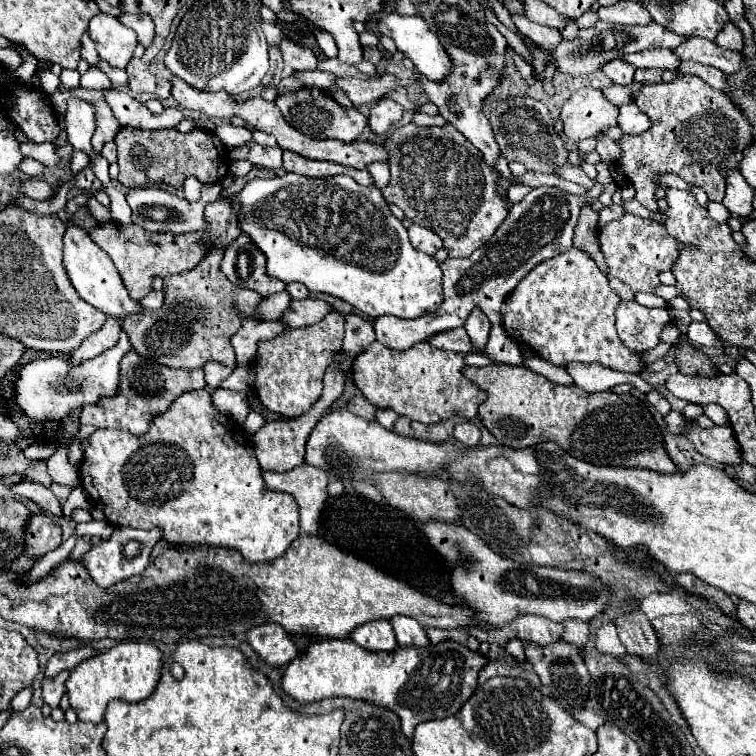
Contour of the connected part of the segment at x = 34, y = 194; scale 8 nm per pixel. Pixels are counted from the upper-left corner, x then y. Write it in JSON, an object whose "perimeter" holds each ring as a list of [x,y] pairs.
{"perimeter":[[[26,180],[26,182],[20,182],[18,192],[22,196],[34,198],[34,200],[52,200],[56,196],[54,186],[48,184],[46,180]]]}

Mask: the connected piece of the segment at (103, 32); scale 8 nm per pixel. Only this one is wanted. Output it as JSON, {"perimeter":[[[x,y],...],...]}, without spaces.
{"perimeter":[[[98,14],[90,20],[88,34],[96,44],[98,56],[114,68],[126,68],[136,48],[136,32],[110,14]]]}

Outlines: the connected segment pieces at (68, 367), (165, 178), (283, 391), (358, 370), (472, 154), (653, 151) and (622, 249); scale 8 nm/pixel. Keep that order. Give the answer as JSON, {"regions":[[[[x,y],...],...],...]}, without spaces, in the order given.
{"regions":[[[[120,334],[120,340],[114,348],[104,350],[102,354],[82,360],[78,366],[72,366],[68,358],[48,356],[40,360],[32,360],[16,372],[12,390],[14,390],[14,404],[16,408],[26,414],[36,426],[36,438],[40,442],[52,442],[54,426],[60,426],[64,418],[82,410],[88,404],[98,404],[100,398],[116,396],[120,384],[120,360],[128,354],[132,346],[126,342],[126,334]]],[[[122,128],[116,138],[118,146],[118,182],[126,188],[144,188],[152,184],[168,184],[174,188],[182,188],[188,176],[198,178],[202,184],[220,182],[226,172],[226,146],[218,140],[216,134],[204,130],[192,130],[188,134],[170,130],[136,130]]],[[[336,310],[328,312],[320,322],[304,328],[288,328],[280,336],[258,342],[256,360],[252,370],[256,374],[254,390],[260,402],[280,416],[300,416],[320,396],[324,370],[330,366],[334,354],[342,350],[344,340],[344,316]]],[[[374,342],[366,352],[362,352],[362,356],[358,356],[358,360],[352,362],[352,378],[358,390],[376,408],[390,408],[412,420],[438,424],[454,416],[472,420],[478,414],[478,406],[486,400],[486,392],[466,380],[462,368],[462,354],[434,348],[428,342],[414,344],[414,348],[404,352]]],[[[412,122],[404,124],[402,128],[396,128],[392,134],[388,134],[388,138],[384,140],[384,148],[390,152],[388,160],[390,184],[382,190],[386,202],[402,208],[406,218],[412,220],[414,224],[434,230],[442,238],[450,258],[468,258],[476,248],[480,248],[490,240],[490,236],[508,216],[512,204],[508,200],[502,200],[494,192],[494,172],[486,168],[482,154],[452,124],[446,126],[416,126]]],[[[682,74],[674,82],[646,84],[636,96],[636,106],[650,118],[652,126],[636,136],[624,134],[616,144],[622,150],[618,166],[628,182],[636,188],[636,200],[650,210],[656,210],[658,178],[664,174],[680,174],[690,186],[698,186],[708,194],[708,200],[722,202],[726,176],[738,168],[744,150],[754,142],[748,118],[734,106],[728,96],[708,86],[694,74]]],[[[624,214],[622,218],[610,222],[606,228],[600,230],[598,238],[610,274],[620,278],[634,292],[652,292],[660,284],[658,272],[670,270],[678,256],[678,242],[670,238],[662,224],[644,220],[634,214]]]]}

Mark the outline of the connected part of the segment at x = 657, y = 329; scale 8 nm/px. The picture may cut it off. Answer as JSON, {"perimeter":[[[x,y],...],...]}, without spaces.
{"perimeter":[[[620,300],[616,308],[616,330],[630,350],[646,352],[658,344],[662,328],[670,322],[666,308],[648,308],[636,300]]]}

